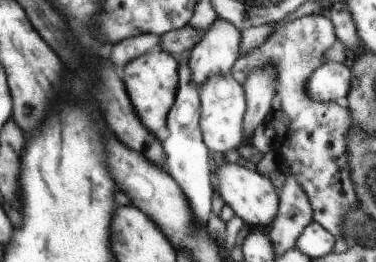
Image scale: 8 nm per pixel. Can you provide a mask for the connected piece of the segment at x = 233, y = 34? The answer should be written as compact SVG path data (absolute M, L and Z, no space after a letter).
M218 17L191 49L189 69L194 83L201 86L215 75L229 74L240 55L241 30Z

